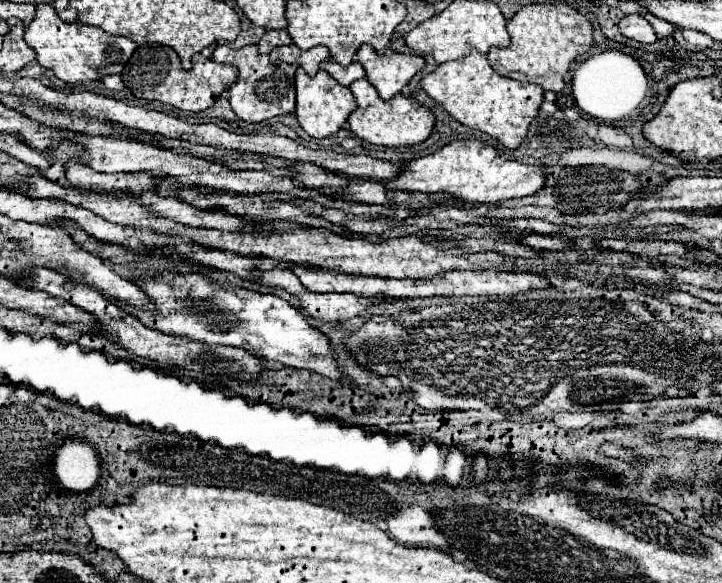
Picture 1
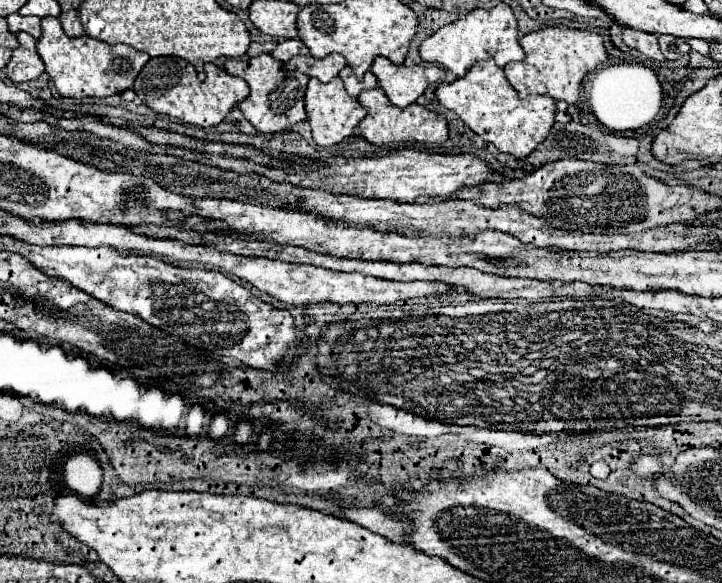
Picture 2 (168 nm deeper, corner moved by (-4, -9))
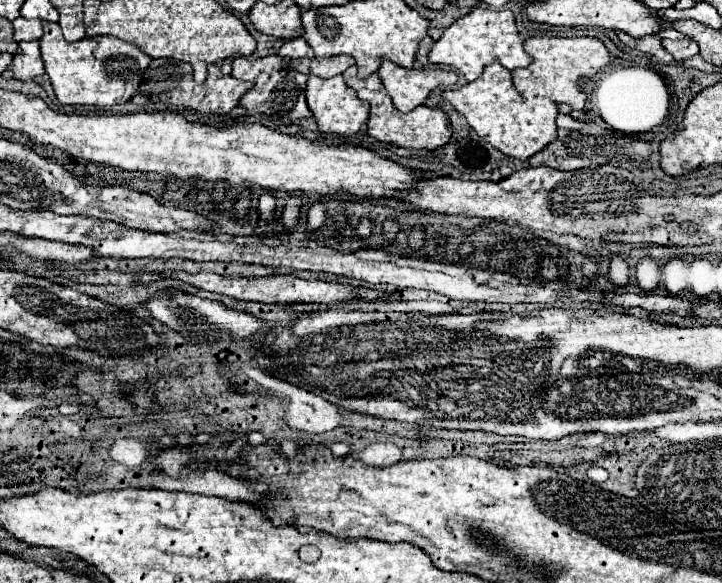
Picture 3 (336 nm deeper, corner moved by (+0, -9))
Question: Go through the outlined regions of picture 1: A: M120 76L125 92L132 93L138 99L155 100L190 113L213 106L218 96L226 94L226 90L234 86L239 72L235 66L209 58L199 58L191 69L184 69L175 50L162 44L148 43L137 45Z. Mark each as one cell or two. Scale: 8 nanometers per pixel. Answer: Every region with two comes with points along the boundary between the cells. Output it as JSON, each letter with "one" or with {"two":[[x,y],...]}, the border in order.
{"A":"one"}

